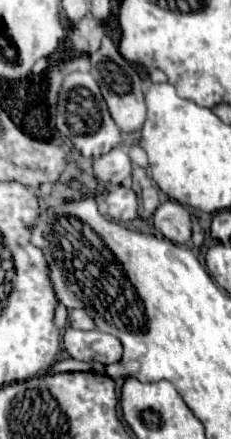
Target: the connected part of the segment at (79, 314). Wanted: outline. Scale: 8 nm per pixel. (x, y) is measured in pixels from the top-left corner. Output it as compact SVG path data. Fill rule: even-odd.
M73 309L69 313L69 325L73 329L95 329L95 321L83 309Z

